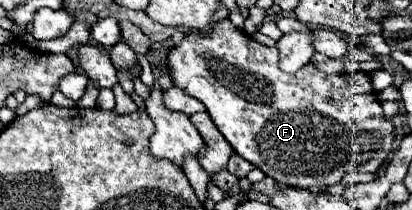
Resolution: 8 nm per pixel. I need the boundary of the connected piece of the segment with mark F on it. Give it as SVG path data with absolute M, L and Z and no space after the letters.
M220 20L206 34L188 34L180 46L172 48L168 54L174 84L204 102L206 112L230 146L268 178L292 188L322 194L328 186L338 184L344 174L378 172L394 150L394 134L392 126L384 120L370 76L362 70L354 74L326 74L312 62L296 74L286 74L280 72L278 60L280 52L276 52L276 46L268 48L258 44L244 30L234 28L230 20Z

